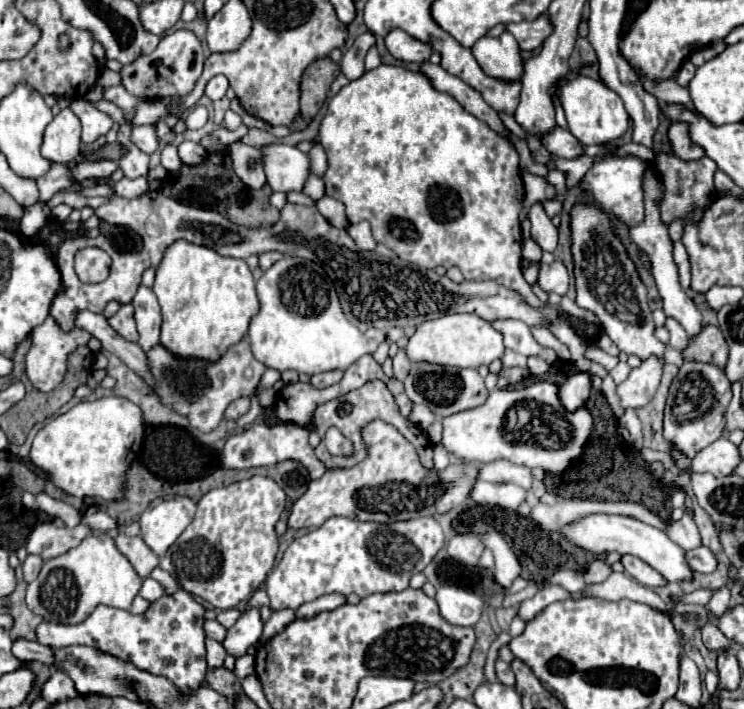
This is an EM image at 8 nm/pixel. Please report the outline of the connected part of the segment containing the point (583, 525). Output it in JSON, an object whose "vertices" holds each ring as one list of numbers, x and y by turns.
{"vertices":[[589,514,581,518,575,524,567,524,561,528,561,532,577,546,593,552,593,554,605,554,605,552,619,552,619,554,631,554,637,556,649,566,653,566,657,572,661,572,669,582,683,582,693,578,693,568,687,564,685,550,675,544,665,530,653,528,645,522,639,522,635,518,617,516,617,514]]}

